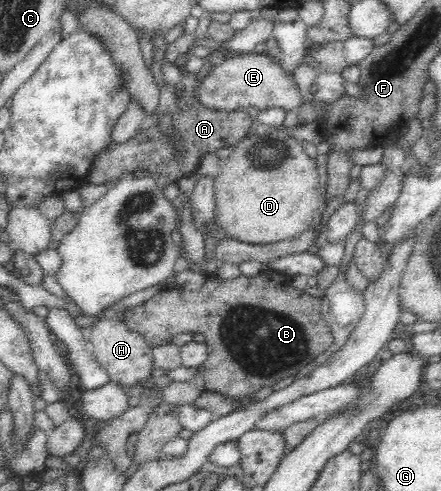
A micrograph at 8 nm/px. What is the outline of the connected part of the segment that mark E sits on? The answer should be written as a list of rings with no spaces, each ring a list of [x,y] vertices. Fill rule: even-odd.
[[[266,53],[229,55],[223,63],[211,67],[195,87],[195,99],[209,109],[235,111],[256,107],[259,110],[281,108],[296,111],[303,97],[294,78]]]

